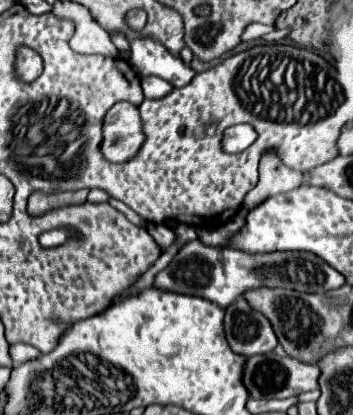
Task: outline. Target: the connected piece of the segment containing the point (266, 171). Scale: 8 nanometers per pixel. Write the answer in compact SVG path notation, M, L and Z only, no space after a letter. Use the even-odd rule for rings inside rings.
M264 156L260 164L260 182L248 192L243 205L252 210L266 198L298 188L302 184L302 174L292 172L276 156Z

